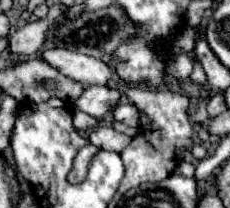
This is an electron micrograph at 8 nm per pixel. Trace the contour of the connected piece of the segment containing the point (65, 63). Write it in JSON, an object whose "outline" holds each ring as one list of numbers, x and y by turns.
{"outline":[[48,48,42,52,42,60,46,60,50,66,54,66,64,76,78,80,86,86,108,84,108,80,112,78,112,72,104,62,92,56,80,54,80,52,66,50,66,48]]}

